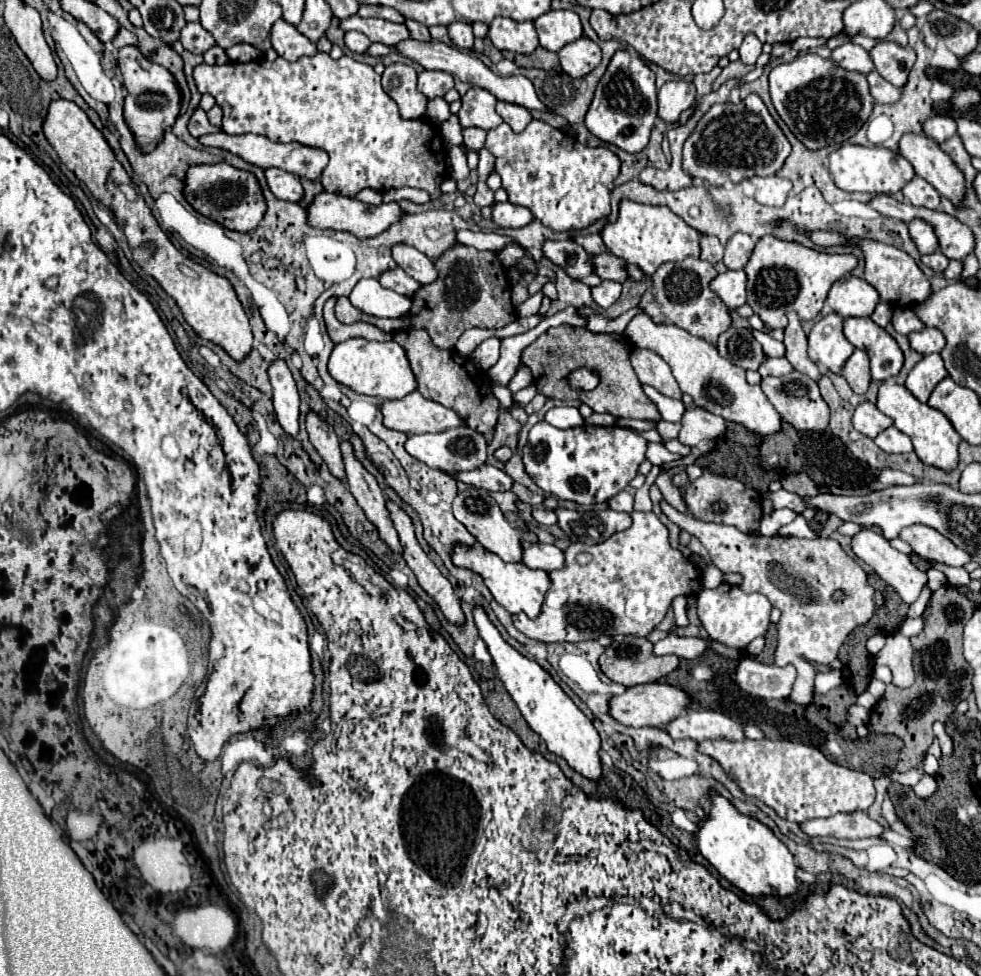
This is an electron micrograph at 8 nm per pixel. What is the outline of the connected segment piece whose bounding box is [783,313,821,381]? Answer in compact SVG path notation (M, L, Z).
M789 313L789 325L785 329L783 343L787 347L787 361L795 367L795 371L809 375L813 381L819 381L821 371L807 355L807 337L805 337L805 333L801 329L801 321L795 313Z

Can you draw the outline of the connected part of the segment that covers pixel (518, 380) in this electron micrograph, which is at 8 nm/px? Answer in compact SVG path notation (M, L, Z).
M521 367L521 369L515 373L515 377L511 379L511 383L509 383L509 389L511 389L513 393L517 393L519 389L527 387L531 381L533 381L533 377L531 377L531 369L527 369L527 367Z

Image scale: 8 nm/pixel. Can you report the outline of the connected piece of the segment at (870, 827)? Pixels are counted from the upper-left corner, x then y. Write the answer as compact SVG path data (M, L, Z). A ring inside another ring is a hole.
M863 811L855 813L837 813L831 819L813 819L801 823L801 829L809 835L833 835L839 839L857 839L857 837L879 837L885 833L885 827L871 819Z

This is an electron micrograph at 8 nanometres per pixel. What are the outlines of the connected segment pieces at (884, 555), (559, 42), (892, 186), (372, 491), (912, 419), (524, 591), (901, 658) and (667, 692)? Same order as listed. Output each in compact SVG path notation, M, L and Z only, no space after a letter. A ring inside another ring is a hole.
M861 531L853 537L853 551L899 593L903 603L911 605L919 599L927 585L927 575L919 571L907 555L895 551L885 537L873 531Z
M549 11L543 13L537 21L539 45L547 51L559 51L567 43L573 43L583 37L581 19L575 11Z
M845 143L839 149L835 149L829 155L829 171L833 175L833 181L839 189L843 191L867 191L873 195L883 195L883 193L897 193L905 187L907 181L915 177L915 171L911 163L885 147L863 147L863 145L851 145Z
M341 441L341 453L343 453L349 491L357 499L359 507L365 511L367 519L377 525L379 535L389 545L389 549L395 553L403 553L401 545L399 545L399 537L397 537L395 527L391 523L389 511L385 507L385 495L379 489L375 477L357 461L349 441Z
M887 379L879 385L875 405L879 411L883 411L887 417L893 419L893 425L901 433L905 433L911 439L915 453L923 463L945 469L945 471L949 471L957 465L957 445L959 445L961 437L953 429L951 421L939 409L931 409L927 403L921 403L905 385L895 383L893 379Z
M455 547L453 551L453 563L457 567L467 567L475 573L479 573L489 587L491 595L499 605L503 605L511 615L525 613L529 619L535 619L541 613L543 597L551 585L551 579L541 569L527 569L523 563L505 563L495 553L487 553L485 559L475 553L475 547Z
M895 632L893 635L888 635L885 647L875 655L875 663L887 665L891 669L895 686L907 688L915 682L912 658L913 646L911 641L900 632Z
M647 683L647 685L635 685L625 689L625 693L615 695L611 699L609 713L623 725L629 727L663 727L669 725L679 713L689 711L691 707L691 695L687 695L683 689L667 685L667 683Z

